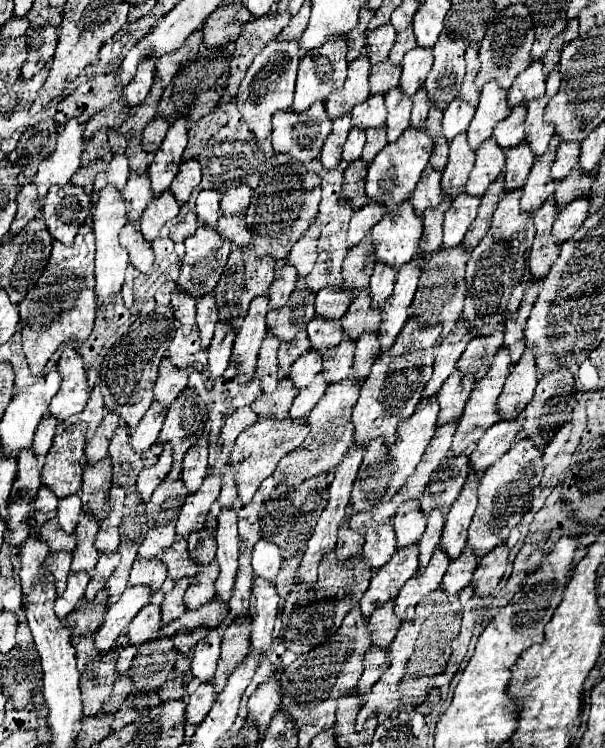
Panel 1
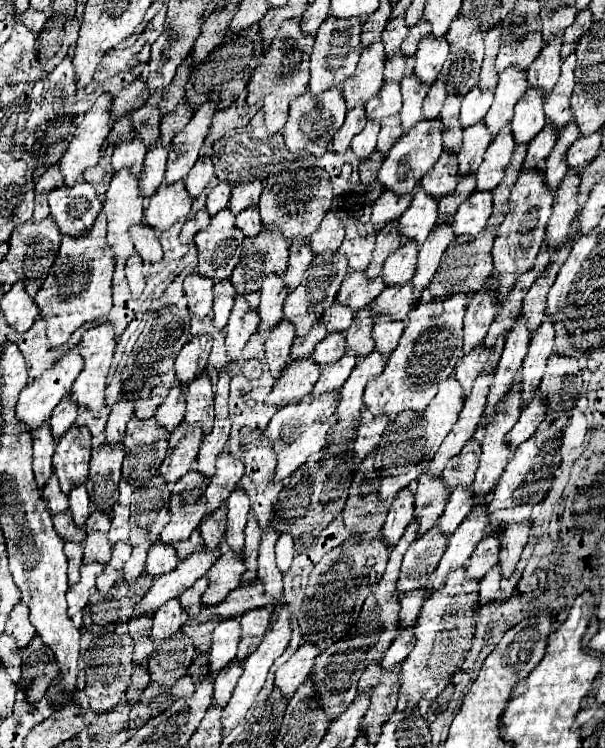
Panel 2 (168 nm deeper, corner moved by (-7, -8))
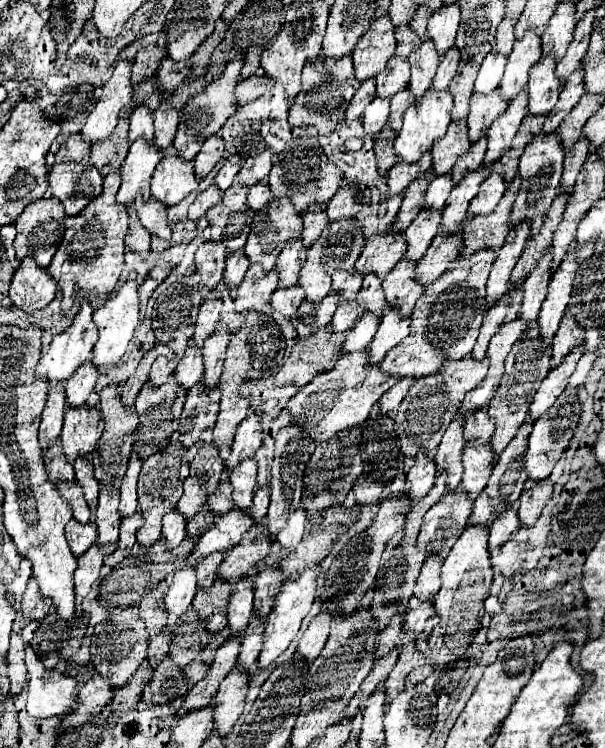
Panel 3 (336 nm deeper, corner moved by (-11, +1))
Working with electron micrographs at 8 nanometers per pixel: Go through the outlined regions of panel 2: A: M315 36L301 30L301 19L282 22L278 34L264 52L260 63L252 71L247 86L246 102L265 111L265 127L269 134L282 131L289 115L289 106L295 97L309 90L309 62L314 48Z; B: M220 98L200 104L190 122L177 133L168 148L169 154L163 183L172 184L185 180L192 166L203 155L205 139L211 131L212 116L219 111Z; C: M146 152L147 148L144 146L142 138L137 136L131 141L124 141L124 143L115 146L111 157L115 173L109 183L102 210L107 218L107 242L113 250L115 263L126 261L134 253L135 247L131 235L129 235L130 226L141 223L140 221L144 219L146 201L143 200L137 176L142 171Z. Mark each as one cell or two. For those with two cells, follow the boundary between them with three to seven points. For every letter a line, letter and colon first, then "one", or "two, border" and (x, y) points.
A: one
B: one
C: two, border (114, 171), (126, 165), (136, 176)

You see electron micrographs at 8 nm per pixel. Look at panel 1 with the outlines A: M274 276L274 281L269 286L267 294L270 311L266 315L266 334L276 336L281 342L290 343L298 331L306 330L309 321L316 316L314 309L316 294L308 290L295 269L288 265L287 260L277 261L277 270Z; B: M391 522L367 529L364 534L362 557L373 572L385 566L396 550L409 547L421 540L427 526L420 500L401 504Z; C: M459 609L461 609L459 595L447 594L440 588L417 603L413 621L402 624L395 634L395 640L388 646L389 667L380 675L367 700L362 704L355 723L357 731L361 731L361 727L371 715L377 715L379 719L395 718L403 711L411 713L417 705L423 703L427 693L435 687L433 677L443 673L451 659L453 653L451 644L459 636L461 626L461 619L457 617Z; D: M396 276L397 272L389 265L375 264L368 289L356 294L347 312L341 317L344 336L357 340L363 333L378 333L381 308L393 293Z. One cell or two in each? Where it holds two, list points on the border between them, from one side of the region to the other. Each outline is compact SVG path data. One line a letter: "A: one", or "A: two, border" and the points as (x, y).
A: two, border (300, 280), (295, 284), (288, 301), (282, 307), (270, 308)
B: two, border (391, 522), (394, 536), (396, 549)
C: one
D: two, border (368, 289), (370, 304), (374, 308), (380, 308)

